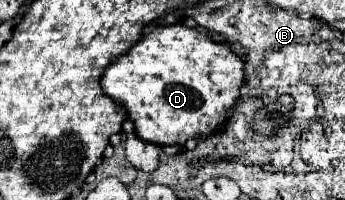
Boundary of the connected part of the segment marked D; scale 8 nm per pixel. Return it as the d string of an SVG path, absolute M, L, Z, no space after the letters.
M158 25L148 35L144 35L128 53L120 55L114 63L108 65L100 81L102 91L124 105L128 117L136 127L136 135L142 141L154 145L172 145L186 143L192 137L212 133L224 119L228 109L234 107L240 97L240 87L244 85L244 63L238 55L232 53L228 43L212 41L208 33L186 27L186 25Z

